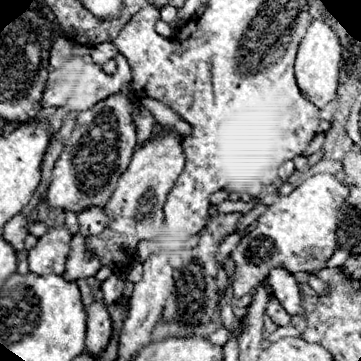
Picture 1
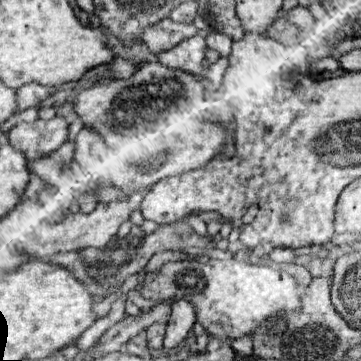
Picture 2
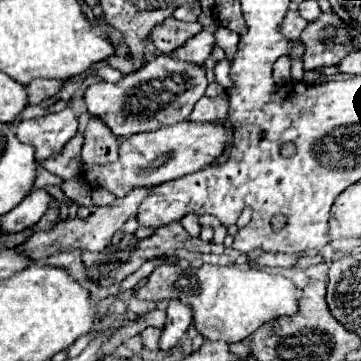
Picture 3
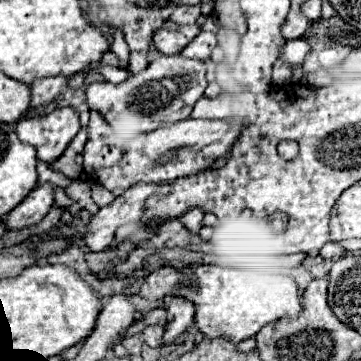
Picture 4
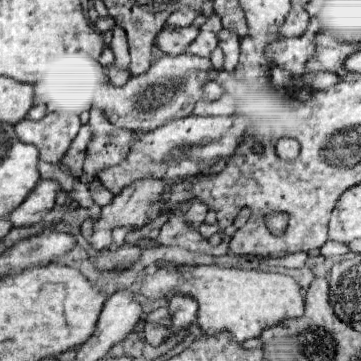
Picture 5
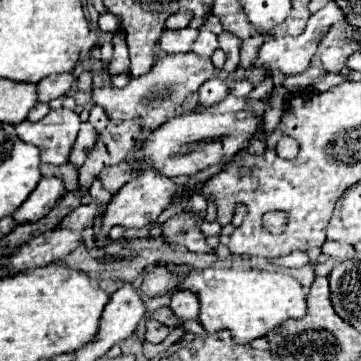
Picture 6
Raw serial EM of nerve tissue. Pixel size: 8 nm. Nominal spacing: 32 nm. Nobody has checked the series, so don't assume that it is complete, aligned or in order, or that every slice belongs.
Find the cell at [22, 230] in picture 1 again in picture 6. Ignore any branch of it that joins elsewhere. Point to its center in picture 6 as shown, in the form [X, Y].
[55, 86]

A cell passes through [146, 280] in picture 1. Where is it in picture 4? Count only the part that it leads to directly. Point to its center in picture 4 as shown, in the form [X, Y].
[129, 209]

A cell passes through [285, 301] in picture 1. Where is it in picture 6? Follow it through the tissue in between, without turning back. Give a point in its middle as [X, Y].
[186, 304]

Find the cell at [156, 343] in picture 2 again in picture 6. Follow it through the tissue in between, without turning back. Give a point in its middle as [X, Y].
[155, 333]

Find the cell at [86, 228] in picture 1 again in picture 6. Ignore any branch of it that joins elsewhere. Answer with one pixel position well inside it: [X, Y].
[115, 141]

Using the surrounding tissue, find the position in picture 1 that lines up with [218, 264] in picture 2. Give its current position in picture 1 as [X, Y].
[266, 217]

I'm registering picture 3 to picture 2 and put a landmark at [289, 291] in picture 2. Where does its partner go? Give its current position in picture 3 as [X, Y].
[283, 295]

